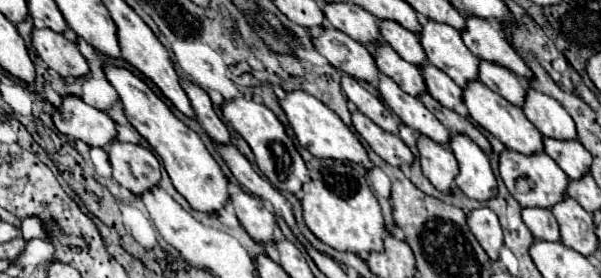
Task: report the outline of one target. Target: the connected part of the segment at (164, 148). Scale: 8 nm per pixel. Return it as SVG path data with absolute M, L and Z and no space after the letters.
M103 65L103 73L105 73L107 81L113 85L113 89L117 91L129 123L141 133L141 137L161 157L175 189L189 201L189 205L193 209L207 211L207 213L219 211L225 205L225 201L229 199L227 177L223 175L217 161L211 157L211 153L203 145L201 137L195 131L191 131L181 119L177 119L173 115L173 111L165 105L165 101L133 71L129 71L125 67Z

